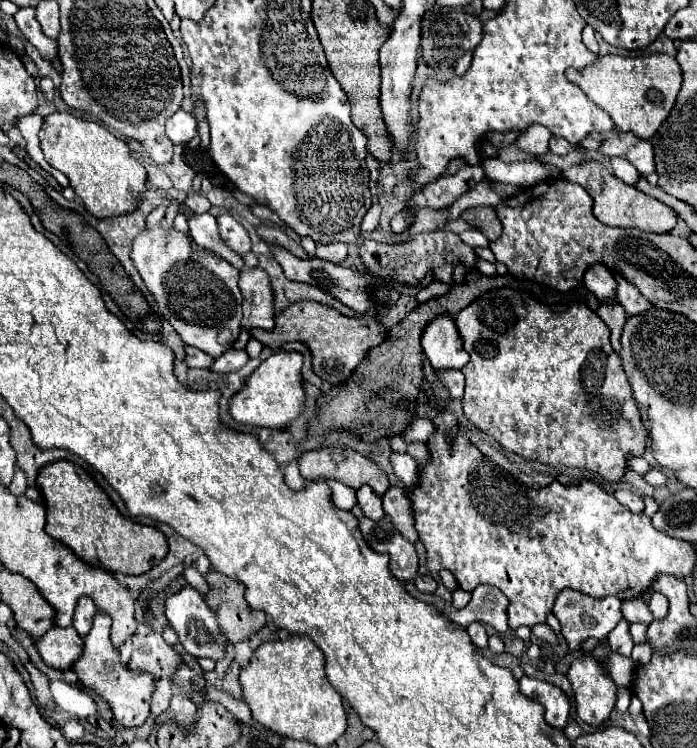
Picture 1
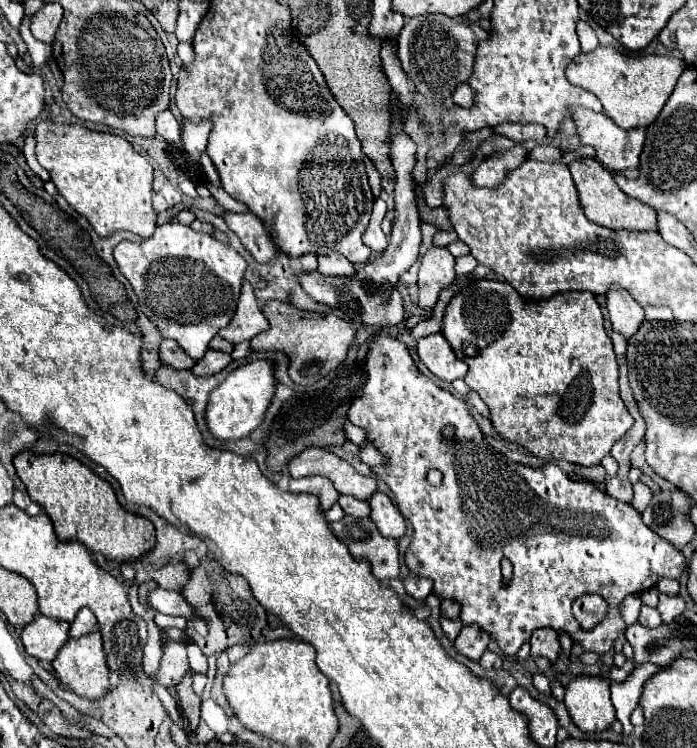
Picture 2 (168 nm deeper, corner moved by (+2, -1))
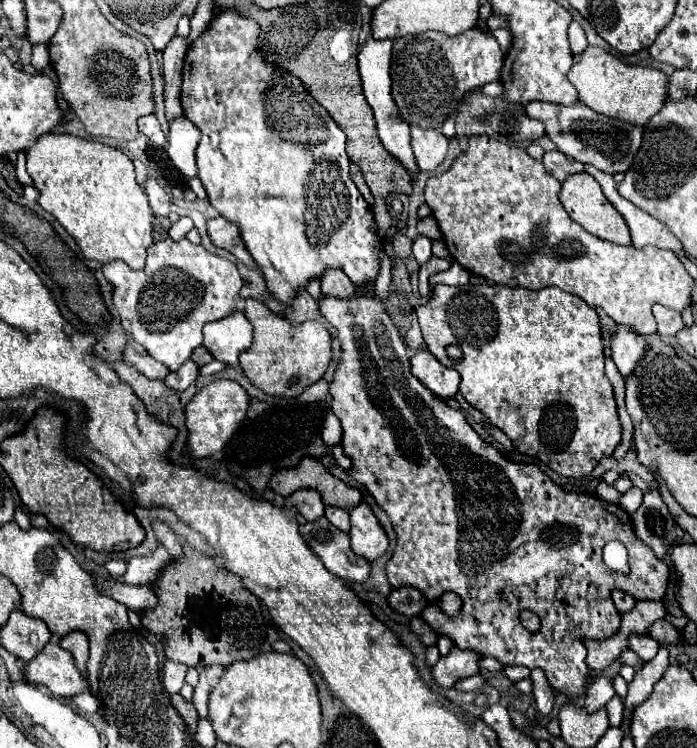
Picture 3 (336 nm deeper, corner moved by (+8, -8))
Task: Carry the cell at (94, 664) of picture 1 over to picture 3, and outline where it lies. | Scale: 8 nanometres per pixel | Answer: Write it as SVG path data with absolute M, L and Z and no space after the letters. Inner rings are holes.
M50 639L40 655L26 663L24 679L32 685L46 687L54 697L62 699L88 691L88 683L76 669L72 655L68 655L68 651L64 651L56 639Z

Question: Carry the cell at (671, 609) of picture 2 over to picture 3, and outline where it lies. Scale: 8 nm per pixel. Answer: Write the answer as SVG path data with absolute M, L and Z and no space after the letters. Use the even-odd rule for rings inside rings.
M660 649L658 655L654 659L650 659L632 679L632 683L628 683L628 697L626 697L626 707L632 711L636 705L640 705L644 699L648 699L648 695L652 693L654 683L664 675L668 667L668 651Z

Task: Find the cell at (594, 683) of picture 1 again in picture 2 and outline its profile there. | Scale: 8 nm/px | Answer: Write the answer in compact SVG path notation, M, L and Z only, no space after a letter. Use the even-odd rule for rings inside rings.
M572 676L564 702L570 718L582 732L602 732L616 720L610 700L610 682L596 676Z

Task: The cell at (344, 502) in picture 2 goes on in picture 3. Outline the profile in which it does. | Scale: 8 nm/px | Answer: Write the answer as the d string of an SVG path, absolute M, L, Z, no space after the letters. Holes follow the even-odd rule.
M326 507L326 509L324 509L324 517L326 517L334 527L338 527L340 531L344 531L344 533L350 531L348 511L344 511L344 509L340 509L340 507Z

